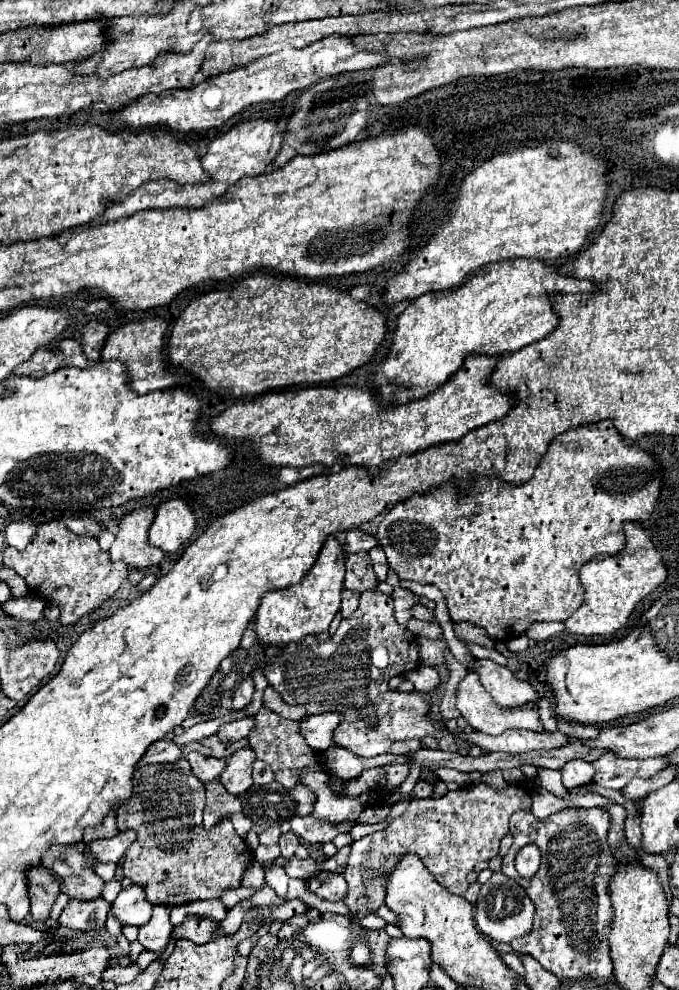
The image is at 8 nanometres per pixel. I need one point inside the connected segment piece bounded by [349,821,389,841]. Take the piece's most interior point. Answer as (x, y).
(358, 831)

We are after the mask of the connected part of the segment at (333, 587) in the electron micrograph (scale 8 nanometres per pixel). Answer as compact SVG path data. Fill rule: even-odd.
M328 537L320 555L318 563L304 575L304 579L298 585L270 591L260 601L258 613L256 613L256 633L258 643L262 649L266 647L286 647L288 643L298 643L306 635L318 635L322 631L328 631L334 615L340 609L340 591L344 583L344 551L336 537Z

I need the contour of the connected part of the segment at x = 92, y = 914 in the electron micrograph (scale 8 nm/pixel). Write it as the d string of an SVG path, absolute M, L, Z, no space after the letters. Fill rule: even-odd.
M98 897L94 901L70 899L70 903L61 913L58 923L72 931L102 929L108 911L110 911L110 903L104 901L102 897Z

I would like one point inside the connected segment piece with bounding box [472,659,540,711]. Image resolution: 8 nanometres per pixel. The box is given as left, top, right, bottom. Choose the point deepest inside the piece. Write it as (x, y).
(509, 692)

